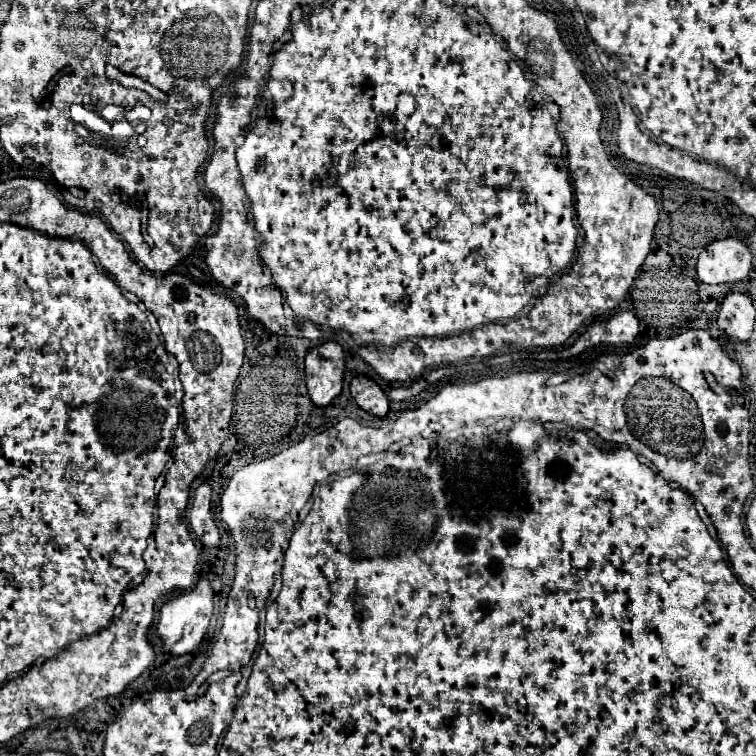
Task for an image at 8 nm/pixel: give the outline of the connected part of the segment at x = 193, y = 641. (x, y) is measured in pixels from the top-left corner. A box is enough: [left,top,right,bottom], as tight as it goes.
[156,578,212,656]

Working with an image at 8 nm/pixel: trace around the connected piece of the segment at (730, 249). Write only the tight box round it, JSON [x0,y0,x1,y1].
[696,238,752,284]

